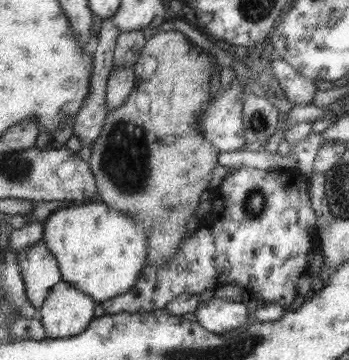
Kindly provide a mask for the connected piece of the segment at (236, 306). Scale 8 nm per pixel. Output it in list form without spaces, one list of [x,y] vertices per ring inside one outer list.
[[[216,296],[202,302],[195,314],[198,323],[216,334],[233,333],[243,328],[249,316],[247,306],[242,301]]]

